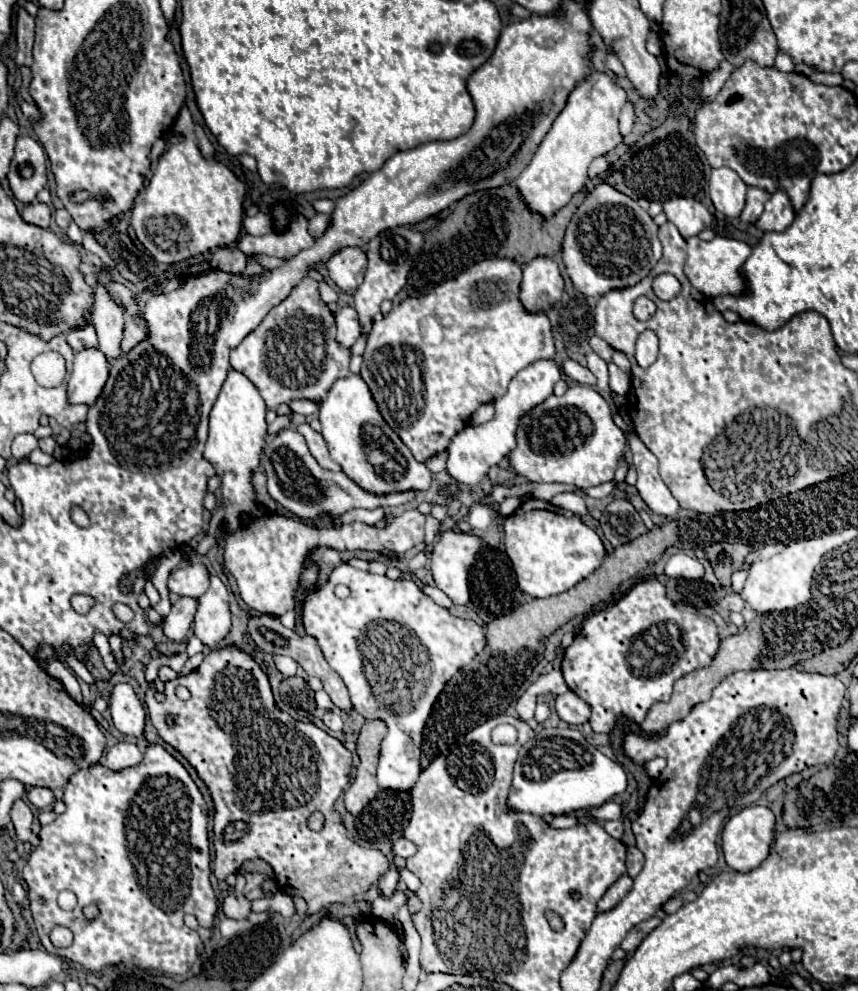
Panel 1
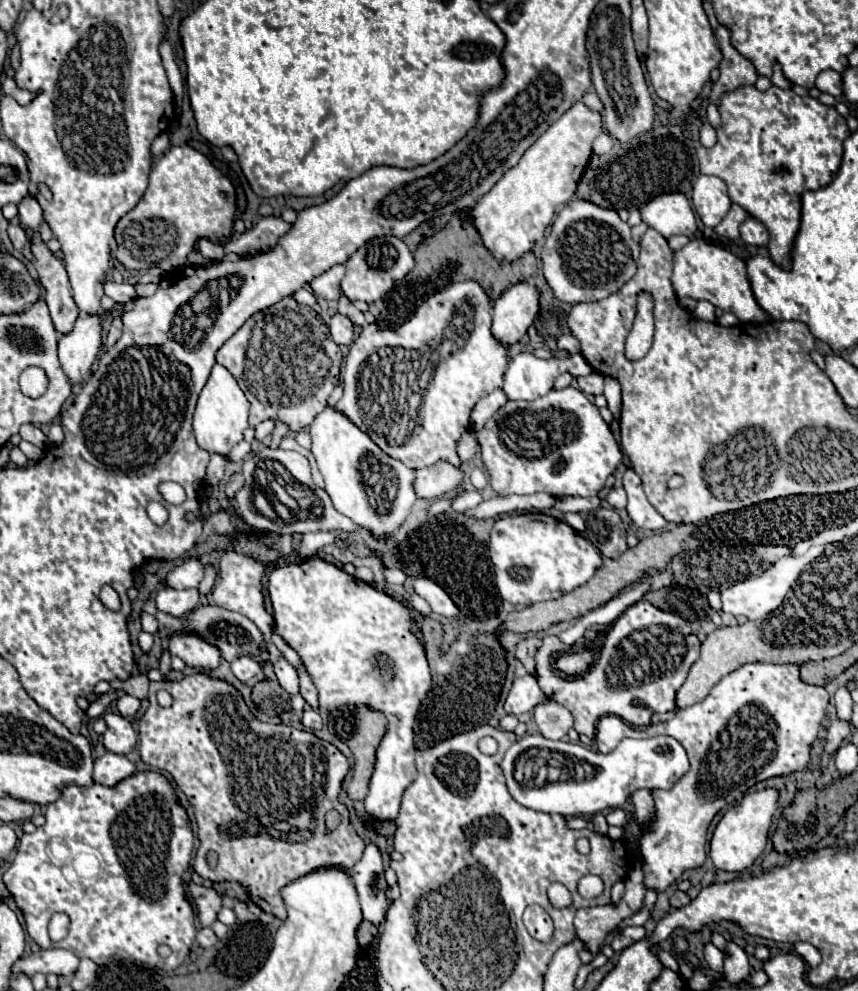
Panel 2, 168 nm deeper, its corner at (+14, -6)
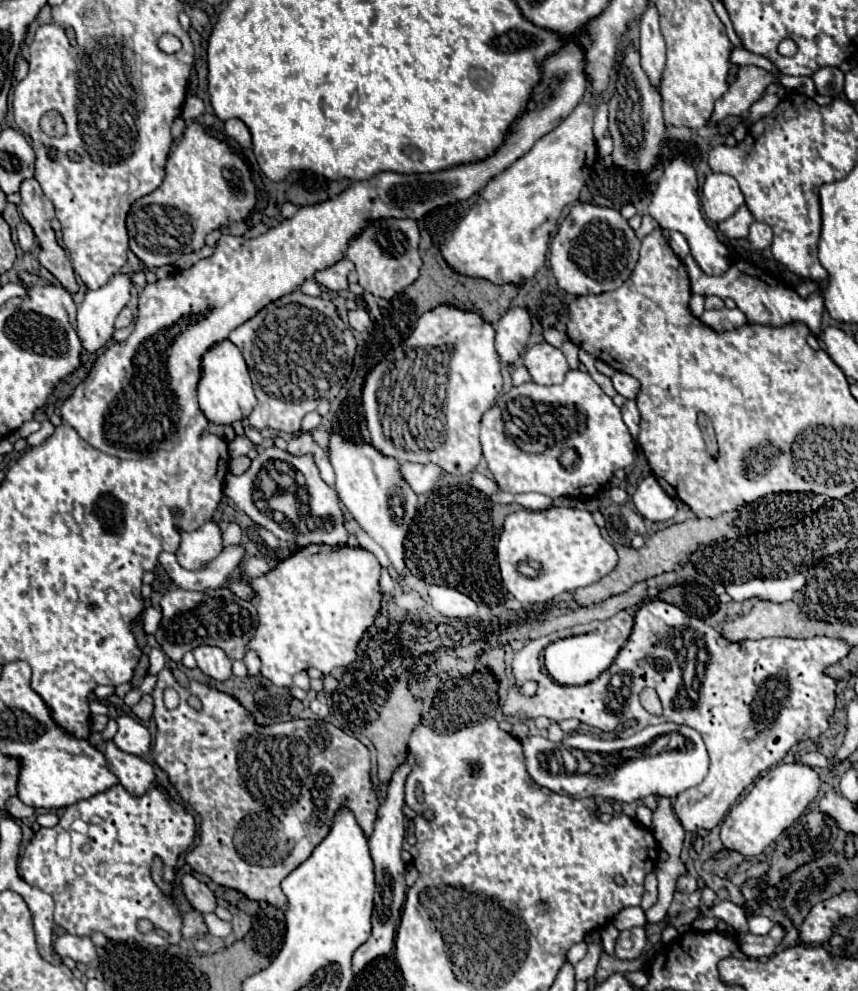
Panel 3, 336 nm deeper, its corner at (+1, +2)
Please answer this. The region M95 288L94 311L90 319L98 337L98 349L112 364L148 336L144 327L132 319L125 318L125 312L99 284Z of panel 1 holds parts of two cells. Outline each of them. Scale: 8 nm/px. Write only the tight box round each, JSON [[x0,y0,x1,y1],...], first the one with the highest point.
[[90,284,125,364],[121,318,148,354]]

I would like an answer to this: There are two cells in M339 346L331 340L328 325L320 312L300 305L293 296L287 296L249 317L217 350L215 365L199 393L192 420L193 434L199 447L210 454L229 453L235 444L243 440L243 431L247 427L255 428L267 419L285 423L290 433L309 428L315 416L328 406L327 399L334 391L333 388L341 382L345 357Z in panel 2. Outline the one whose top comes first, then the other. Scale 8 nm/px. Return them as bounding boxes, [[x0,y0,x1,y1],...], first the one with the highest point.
[[216,296,345,433],[192,362,250,454]]

